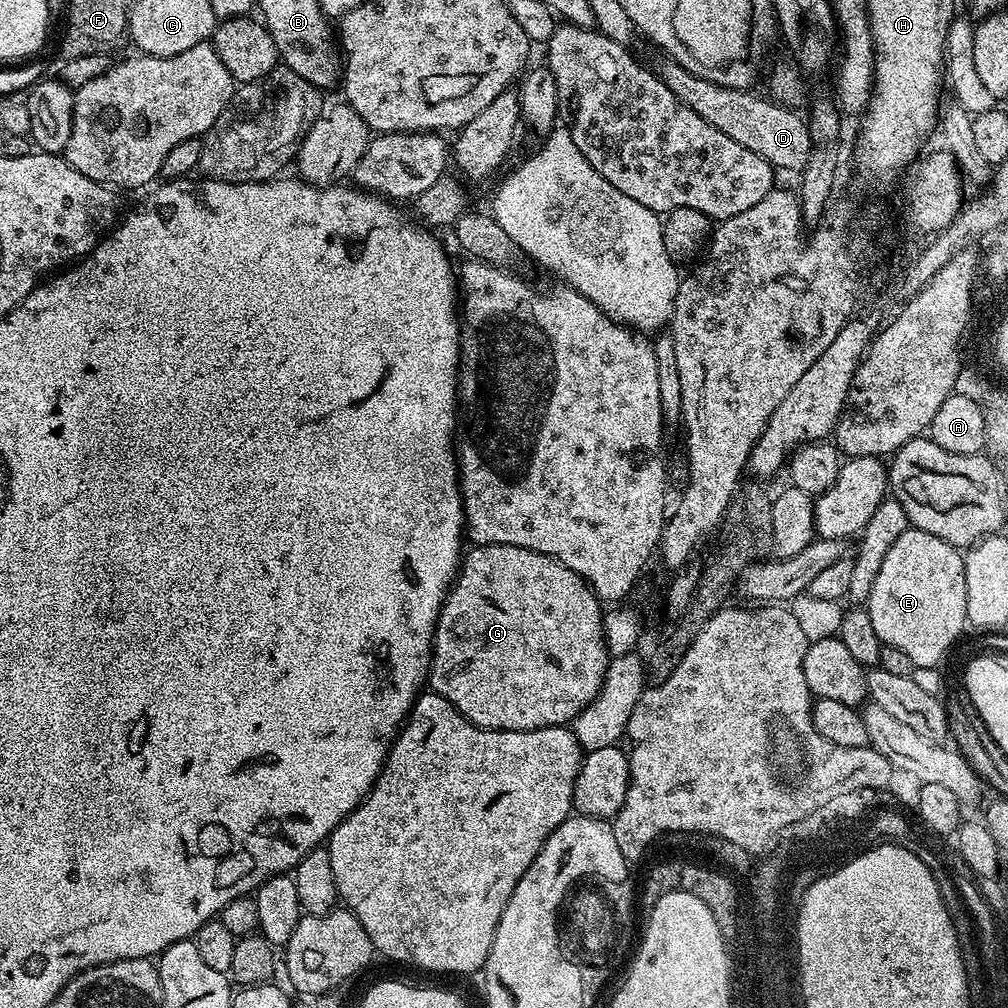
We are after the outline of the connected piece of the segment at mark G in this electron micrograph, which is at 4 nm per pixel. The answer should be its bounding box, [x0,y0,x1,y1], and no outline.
[427,544,610,730]

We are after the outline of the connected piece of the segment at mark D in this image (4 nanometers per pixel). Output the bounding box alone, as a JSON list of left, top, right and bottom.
[656,56,812,171]

